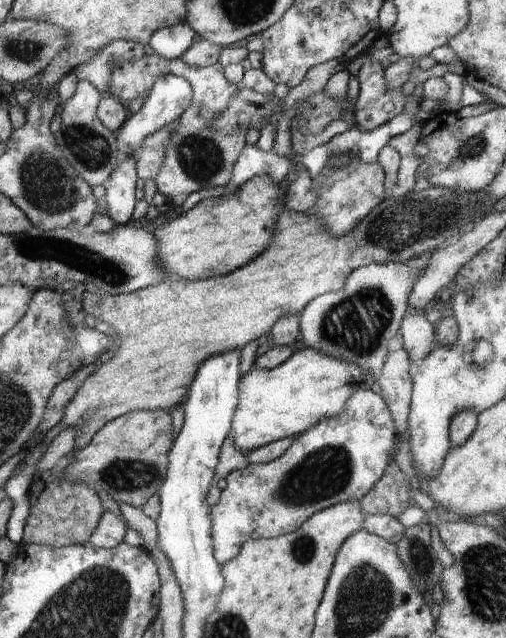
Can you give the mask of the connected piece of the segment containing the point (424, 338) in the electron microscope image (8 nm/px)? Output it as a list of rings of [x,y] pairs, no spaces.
[[[408,311],[407,317],[400,321],[400,328],[398,331],[403,337],[403,349],[409,356],[411,365],[419,364],[424,360],[425,356],[431,353],[433,345],[435,345],[436,337],[435,330],[430,322],[425,319],[425,316],[417,314],[416,311]]]

